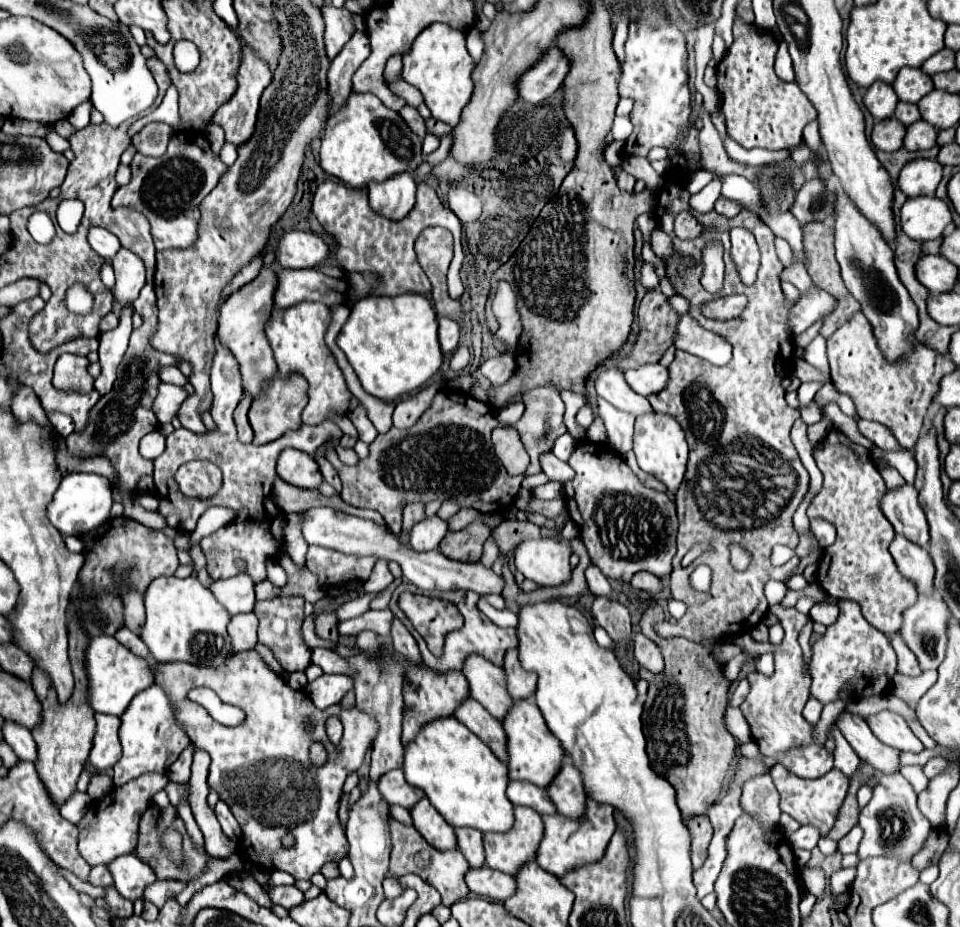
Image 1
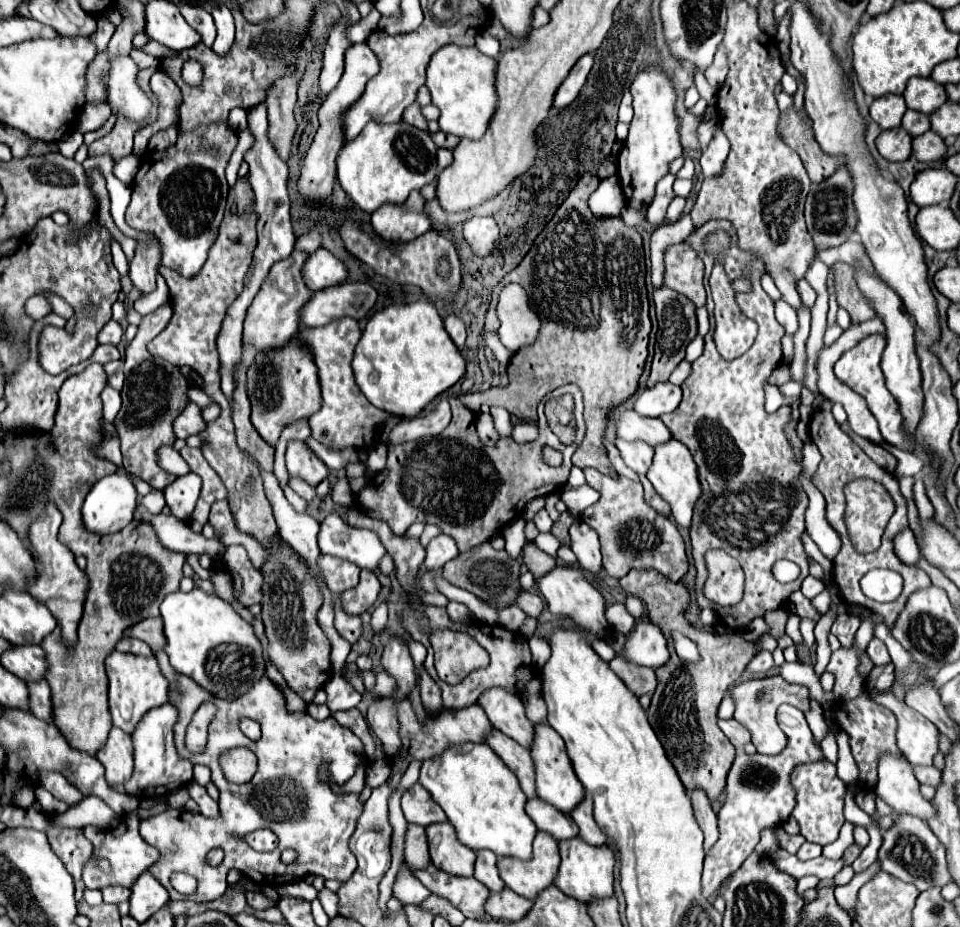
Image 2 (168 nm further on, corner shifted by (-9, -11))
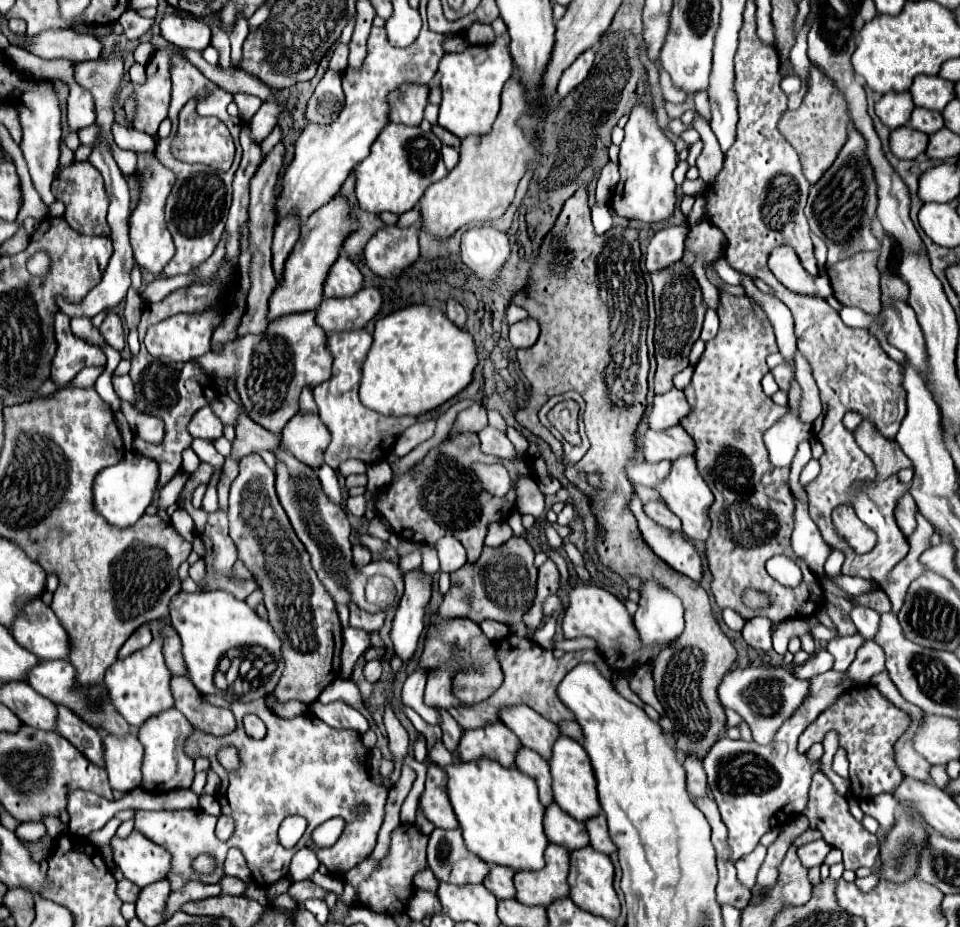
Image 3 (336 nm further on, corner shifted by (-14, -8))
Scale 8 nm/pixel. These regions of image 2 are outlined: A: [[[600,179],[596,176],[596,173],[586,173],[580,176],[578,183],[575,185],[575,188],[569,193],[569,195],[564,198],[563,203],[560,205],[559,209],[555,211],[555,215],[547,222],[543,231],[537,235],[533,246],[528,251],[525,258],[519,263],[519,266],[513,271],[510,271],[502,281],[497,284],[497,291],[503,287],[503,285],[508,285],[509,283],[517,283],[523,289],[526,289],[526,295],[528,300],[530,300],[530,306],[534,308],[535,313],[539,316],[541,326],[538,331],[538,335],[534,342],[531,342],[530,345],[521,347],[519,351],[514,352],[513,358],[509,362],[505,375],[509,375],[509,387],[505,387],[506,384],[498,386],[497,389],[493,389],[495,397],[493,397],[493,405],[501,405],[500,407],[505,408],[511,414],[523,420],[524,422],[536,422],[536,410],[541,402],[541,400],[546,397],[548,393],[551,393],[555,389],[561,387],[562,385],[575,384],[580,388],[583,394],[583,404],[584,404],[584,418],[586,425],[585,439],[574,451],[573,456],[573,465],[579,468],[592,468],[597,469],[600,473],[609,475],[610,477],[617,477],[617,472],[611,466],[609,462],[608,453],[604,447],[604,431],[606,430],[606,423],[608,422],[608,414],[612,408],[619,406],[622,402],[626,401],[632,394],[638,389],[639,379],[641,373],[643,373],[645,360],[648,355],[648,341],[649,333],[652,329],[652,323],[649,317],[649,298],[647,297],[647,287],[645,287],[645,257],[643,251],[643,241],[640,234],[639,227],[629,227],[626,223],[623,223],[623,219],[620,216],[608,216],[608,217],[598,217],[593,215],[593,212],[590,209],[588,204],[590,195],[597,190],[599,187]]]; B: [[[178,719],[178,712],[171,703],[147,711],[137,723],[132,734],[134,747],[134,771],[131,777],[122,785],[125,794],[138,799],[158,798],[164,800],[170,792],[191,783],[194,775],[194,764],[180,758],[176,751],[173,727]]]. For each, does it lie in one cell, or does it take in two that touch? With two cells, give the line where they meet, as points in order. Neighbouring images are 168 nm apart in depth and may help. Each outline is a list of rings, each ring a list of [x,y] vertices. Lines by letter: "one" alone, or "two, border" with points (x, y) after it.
A: one
B: one

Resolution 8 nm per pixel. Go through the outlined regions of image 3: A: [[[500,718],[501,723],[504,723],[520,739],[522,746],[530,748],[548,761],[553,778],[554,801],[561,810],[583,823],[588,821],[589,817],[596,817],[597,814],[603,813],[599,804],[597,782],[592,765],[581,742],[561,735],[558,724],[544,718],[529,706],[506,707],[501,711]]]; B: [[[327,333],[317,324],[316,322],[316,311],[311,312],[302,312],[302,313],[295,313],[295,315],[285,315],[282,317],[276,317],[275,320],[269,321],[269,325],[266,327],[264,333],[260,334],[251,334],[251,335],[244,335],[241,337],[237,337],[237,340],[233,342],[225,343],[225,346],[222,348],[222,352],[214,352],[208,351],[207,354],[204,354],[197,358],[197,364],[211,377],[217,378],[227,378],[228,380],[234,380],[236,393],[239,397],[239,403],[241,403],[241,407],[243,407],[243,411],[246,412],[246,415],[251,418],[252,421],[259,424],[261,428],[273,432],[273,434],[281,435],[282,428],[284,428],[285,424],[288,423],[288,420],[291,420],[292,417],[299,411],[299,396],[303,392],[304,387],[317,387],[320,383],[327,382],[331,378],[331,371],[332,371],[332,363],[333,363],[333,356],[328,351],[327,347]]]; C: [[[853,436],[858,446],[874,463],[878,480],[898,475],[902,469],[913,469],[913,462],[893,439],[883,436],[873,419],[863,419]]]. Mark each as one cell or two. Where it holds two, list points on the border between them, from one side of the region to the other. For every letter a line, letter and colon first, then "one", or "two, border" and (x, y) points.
A: two, border (560, 734), (552, 744), (551, 755), (548, 761)
B: one
C: one

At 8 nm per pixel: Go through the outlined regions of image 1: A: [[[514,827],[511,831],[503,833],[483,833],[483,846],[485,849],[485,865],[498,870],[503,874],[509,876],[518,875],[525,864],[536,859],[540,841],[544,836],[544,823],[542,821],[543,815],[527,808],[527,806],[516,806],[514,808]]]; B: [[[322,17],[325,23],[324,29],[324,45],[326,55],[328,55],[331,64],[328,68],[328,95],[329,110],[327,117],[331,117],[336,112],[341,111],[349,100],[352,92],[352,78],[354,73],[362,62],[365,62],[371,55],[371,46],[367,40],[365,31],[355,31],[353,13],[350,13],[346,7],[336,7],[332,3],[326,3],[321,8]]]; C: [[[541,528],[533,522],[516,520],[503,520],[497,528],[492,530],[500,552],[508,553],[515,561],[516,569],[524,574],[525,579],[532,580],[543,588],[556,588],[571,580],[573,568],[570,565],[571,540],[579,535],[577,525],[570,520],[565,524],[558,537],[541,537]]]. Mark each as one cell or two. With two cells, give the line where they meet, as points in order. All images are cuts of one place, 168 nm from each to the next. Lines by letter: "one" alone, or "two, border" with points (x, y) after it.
A: one
B: two, border (354, 30), (343, 45), (333, 60)
C: two, border (541, 537), (522, 541), (511, 554)

